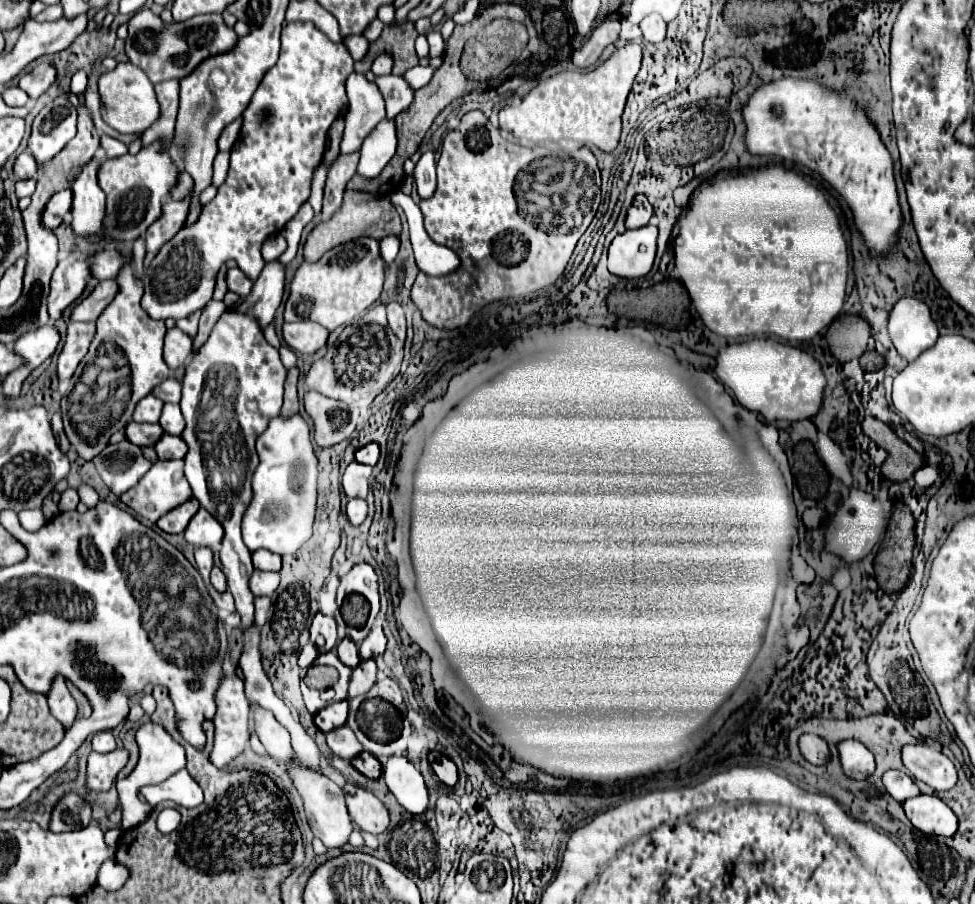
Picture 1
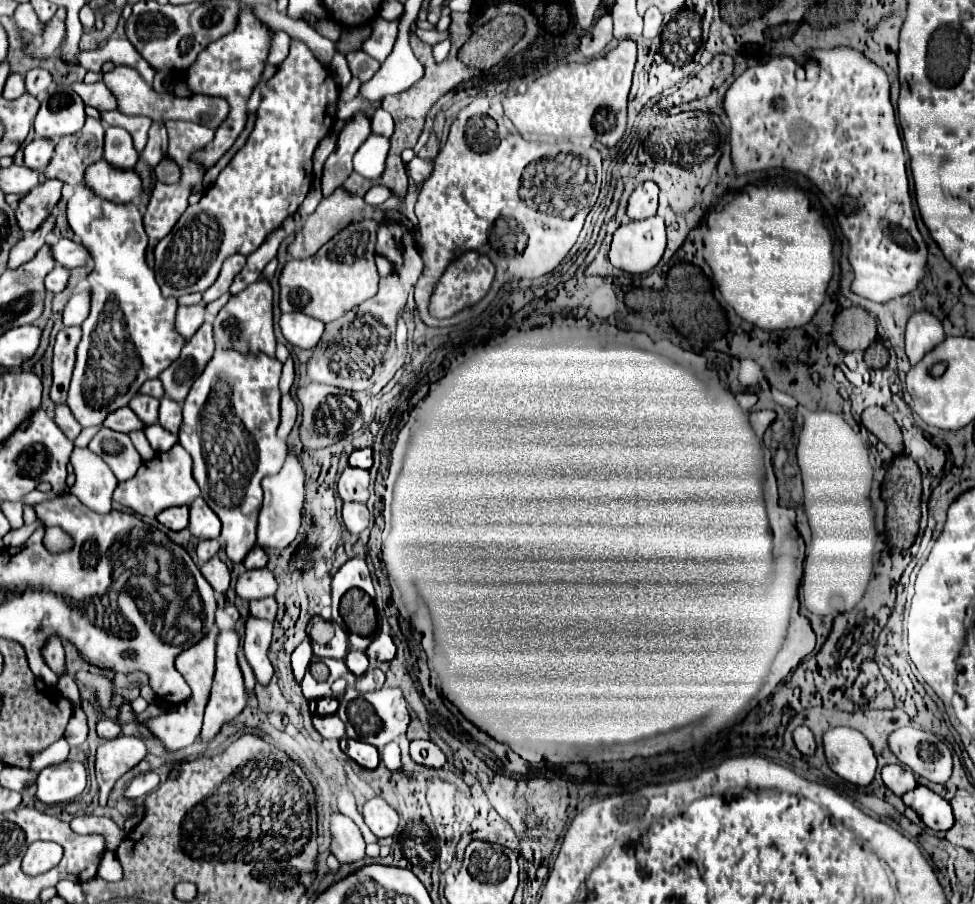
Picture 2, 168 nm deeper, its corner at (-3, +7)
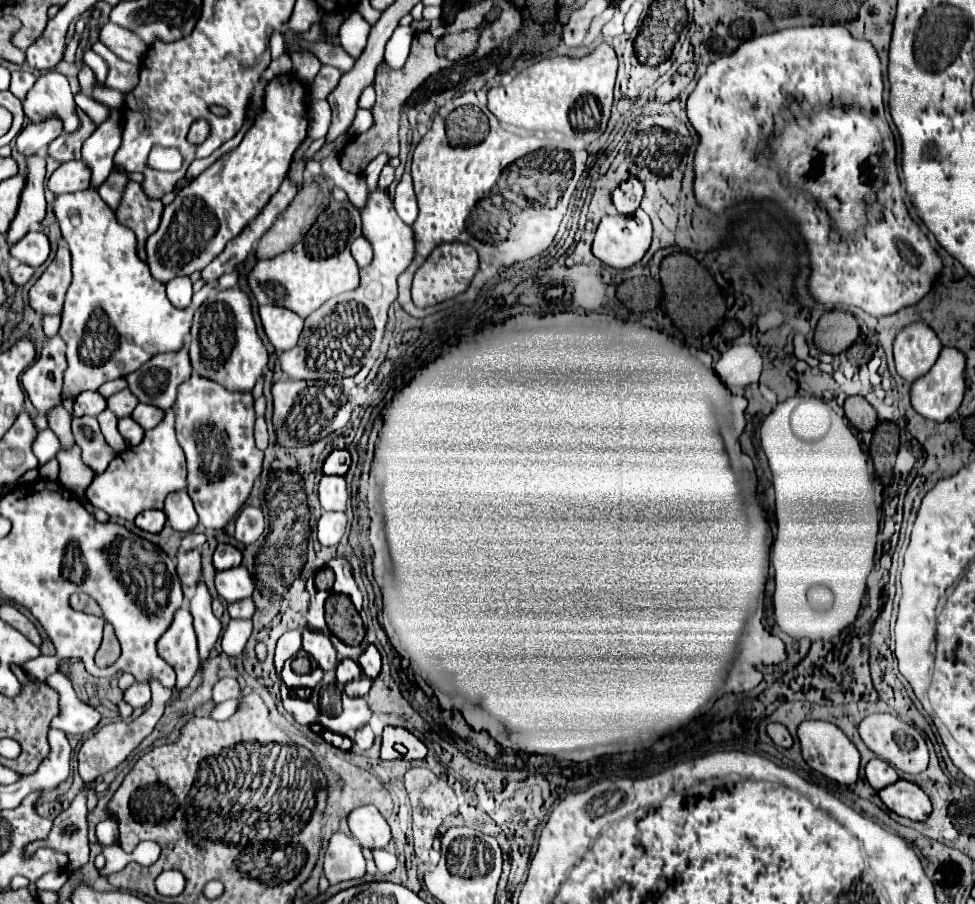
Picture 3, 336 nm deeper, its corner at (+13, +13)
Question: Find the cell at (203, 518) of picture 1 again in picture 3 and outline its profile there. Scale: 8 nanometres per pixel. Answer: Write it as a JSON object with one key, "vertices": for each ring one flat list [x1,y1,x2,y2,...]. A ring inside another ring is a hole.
{"vertices":[[176,491,176,493,168,495,164,513,168,517,170,527,176,531,190,533,198,525,198,515,196,515,194,503,186,491]]}

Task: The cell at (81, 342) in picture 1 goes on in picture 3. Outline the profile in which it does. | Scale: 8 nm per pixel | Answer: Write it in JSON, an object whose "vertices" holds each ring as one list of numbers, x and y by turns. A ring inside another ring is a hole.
{"vertices":[[60,335,50,337,42,347,40,357,30,365,22,375,22,385,40,413,48,413,54,405,60,403,60,387,62,387,62,373,66,369,64,359,64,341]]}

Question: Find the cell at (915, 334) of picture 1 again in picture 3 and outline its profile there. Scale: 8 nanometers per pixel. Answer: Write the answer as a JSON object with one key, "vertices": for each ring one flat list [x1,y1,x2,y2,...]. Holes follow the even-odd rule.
{"vertices":[[916,321,906,325,894,339,896,371,908,383,928,373,940,355,942,343,930,325]]}

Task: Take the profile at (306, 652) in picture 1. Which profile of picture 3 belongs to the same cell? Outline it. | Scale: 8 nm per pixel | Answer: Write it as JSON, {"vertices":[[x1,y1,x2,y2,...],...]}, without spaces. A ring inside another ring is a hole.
{"vertices":[[288,631,288,633,284,633,284,635,278,639,276,655,274,655,274,665,276,665,278,677,280,677,280,671,282,671,284,663,286,663,286,659,294,657,300,649,302,649,302,637,300,637,300,631]]}

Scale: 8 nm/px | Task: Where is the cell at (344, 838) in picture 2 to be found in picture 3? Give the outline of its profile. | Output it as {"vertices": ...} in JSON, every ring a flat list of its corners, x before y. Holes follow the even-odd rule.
{"vertices":[[336,831,324,853,324,875,330,883,358,879,366,873,366,861,356,839,344,831]]}

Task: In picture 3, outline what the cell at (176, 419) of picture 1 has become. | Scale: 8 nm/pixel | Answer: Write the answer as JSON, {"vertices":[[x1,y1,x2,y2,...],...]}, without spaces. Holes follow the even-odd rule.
{"vertices":[[138,403,138,407,132,411,132,417,144,427,144,429,152,429,158,423,164,421,166,411,160,411,160,407,152,407,146,403]]}

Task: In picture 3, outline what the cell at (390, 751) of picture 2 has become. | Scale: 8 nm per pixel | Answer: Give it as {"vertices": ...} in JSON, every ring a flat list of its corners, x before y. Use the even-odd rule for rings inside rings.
{"vertices":[[368,725,362,727,362,729,356,733,354,745,358,745,358,747,364,749,364,751,368,751,368,749,374,745,374,733,372,733,372,729,370,729]]}

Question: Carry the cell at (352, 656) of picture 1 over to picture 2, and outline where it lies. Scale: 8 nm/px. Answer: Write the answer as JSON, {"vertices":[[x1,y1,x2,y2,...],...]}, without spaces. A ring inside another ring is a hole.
{"vertices":[[348,651,346,665,356,677,360,677,360,675,364,675,368,671,368,657,362,651]]}

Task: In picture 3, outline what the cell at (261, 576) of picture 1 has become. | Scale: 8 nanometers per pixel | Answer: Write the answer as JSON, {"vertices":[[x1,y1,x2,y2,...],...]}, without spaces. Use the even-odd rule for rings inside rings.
{"vertices":[[244,565,216,573,216,591,226,603,250,597,254,589,256,589,254,579]]}

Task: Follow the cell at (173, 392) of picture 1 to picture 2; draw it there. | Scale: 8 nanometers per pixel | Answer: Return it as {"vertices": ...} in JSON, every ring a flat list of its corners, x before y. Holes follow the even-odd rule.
{"vertices":[[152,379,152,381,146,381,138,393,144,393,144,395,152,395,152,397,162,397,164,395,164,389,160,385,158,379]]}

